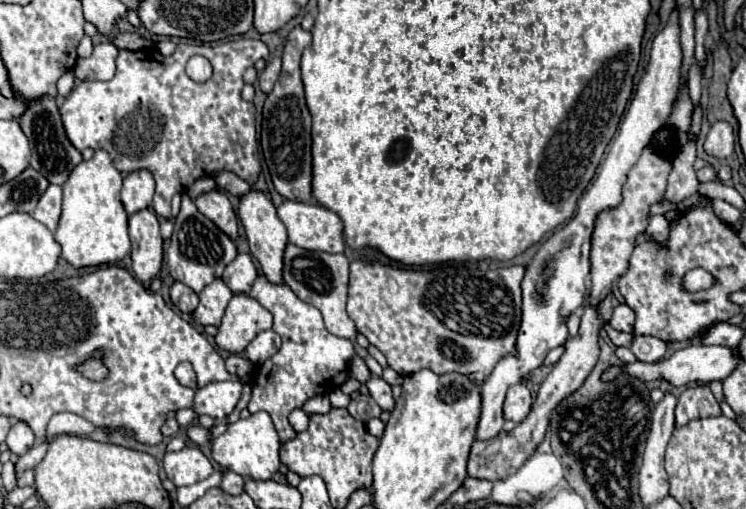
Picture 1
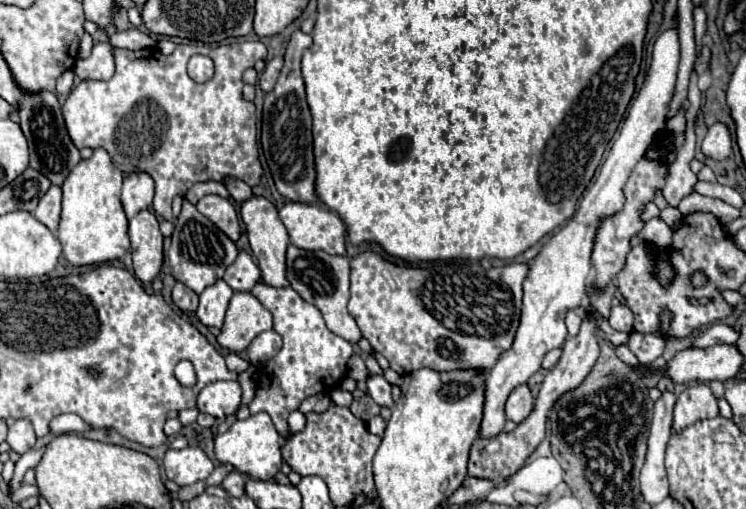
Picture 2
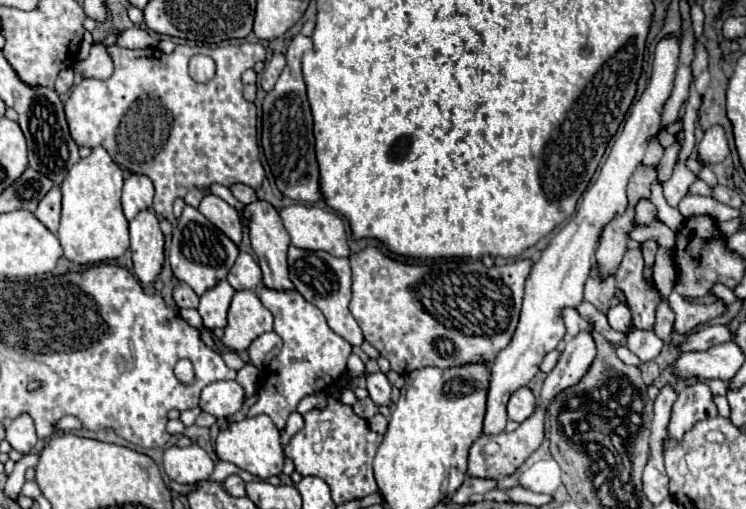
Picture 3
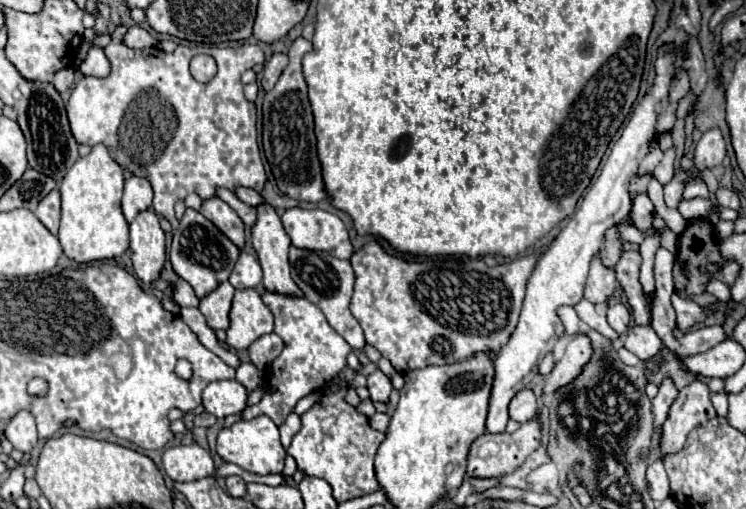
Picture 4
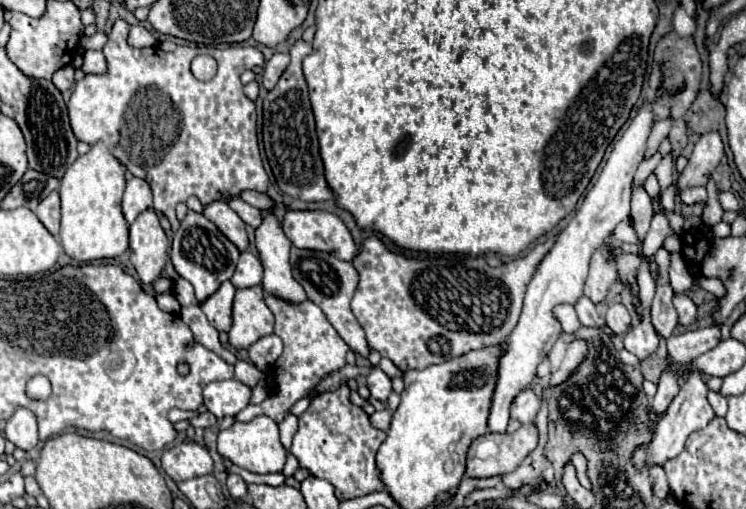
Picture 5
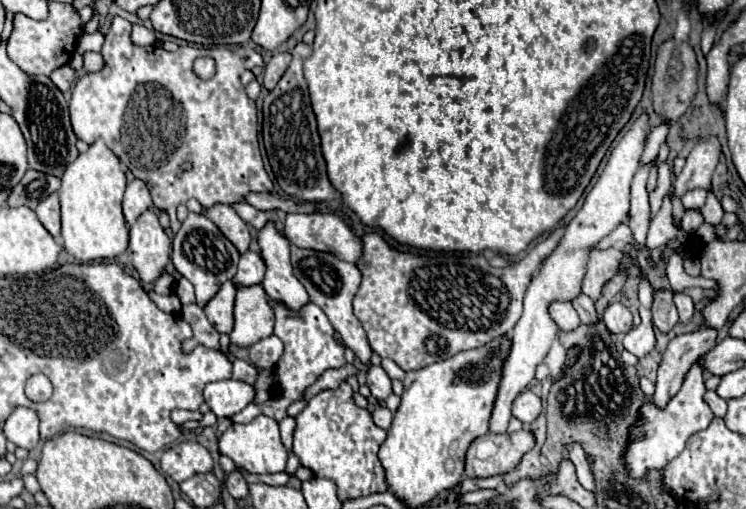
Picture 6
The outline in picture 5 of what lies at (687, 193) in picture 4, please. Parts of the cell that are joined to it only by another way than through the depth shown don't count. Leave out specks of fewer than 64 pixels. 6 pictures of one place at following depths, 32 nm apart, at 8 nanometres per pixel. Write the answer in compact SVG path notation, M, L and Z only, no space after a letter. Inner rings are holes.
M696 186L685 189L679 197L684 204L695 204L696 202L705 202L706 196L706 187Z

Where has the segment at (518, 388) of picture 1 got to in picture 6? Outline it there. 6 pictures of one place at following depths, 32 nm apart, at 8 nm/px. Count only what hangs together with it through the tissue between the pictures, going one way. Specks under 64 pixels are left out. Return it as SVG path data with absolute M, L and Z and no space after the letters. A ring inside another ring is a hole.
M532 390L520 392L512 404L512 416L518 418L522 424L532 424L540 414L540 410L542 410L542 400Z

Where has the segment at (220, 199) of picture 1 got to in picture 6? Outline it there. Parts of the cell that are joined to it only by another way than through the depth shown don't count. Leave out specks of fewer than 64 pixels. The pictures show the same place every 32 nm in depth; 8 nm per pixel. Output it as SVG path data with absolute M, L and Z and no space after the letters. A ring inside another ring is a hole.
M214 204L210 208L204 210L206 218L210 218L220 232L238 248L240 254L244 254L250 246L250 234L248 234L248 226L246 222L242 222L242 218L232 210L232 206L228 204Z

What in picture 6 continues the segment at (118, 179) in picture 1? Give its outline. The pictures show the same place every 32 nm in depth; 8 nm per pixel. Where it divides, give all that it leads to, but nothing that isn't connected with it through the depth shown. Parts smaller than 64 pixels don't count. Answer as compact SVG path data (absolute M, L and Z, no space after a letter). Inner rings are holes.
M102 140L80 154L64 172L58 190L62 204L62 242L64 250L78 262L116 258L128 248L128 228L122 214L122 194L126 174L112 150Z

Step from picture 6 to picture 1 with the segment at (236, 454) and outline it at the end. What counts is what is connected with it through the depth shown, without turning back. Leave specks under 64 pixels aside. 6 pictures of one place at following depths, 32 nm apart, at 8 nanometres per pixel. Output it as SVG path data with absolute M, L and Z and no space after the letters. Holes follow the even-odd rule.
M266 412L250 414L250 418L240 418L234 424L228 424L226 432L220 434L218 438L212 440L212 458L218 462L220 468L232 470L244 478L254 478L254 480L270 480L278 468L280 468L280 438L278 432L274 430L272 418Z

